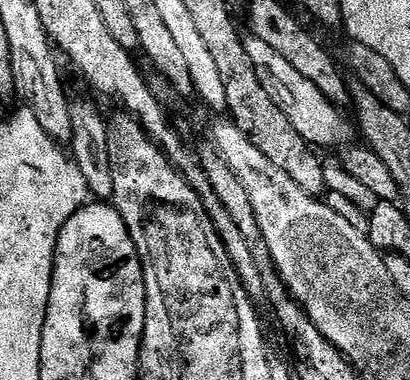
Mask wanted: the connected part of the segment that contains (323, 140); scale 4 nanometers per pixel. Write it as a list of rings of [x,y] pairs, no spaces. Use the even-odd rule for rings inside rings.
[[[248,34],[244,38],[243,44],[245,53],[249,53],[249,61],[253,61],[253,69],[257,69],[257,81],[261,81],[261,85],[265,85],[265,93],[269,93],[269,97],[273,97],[273,101],[277,101],[281,113],[285,113],[285,117],[289,117],[293,129],[297,129],[297,133],[301,133],[301,137],[306,143],[316,149],[322,149],[322,147],[338,149],[352,142],[352,120],[350,118],[347,120],[343,116],[344,112],[336,107],[333,101],[329,101],[329,97],[325,93],[321,93],[321,89],[317,89],[317,85],[313,81],[309,81],[309,77],[297,73],[297,69],[293,69],[293,65],[289,65],[289,61],[285,61],[285,57],[281,57],[281,53],[275,52],[266,41],[261,41],[261,37]]]

